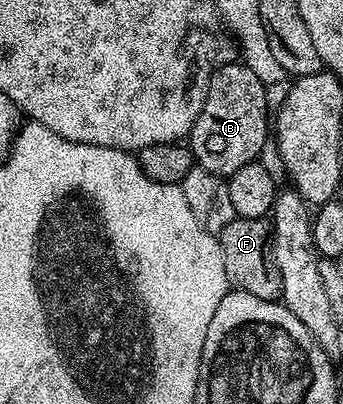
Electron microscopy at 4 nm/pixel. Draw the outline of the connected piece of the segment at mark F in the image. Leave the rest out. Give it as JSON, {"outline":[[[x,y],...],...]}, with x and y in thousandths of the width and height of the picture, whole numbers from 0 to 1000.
{"outline":[[[688,535],[668,559],[633,577],[644,639],[656,649],[662,700],[676,715],[738,728],[738,738],[810,745],[825,728],[825,691],[808,668],[796,611],[796,554],[778,540]]]}

